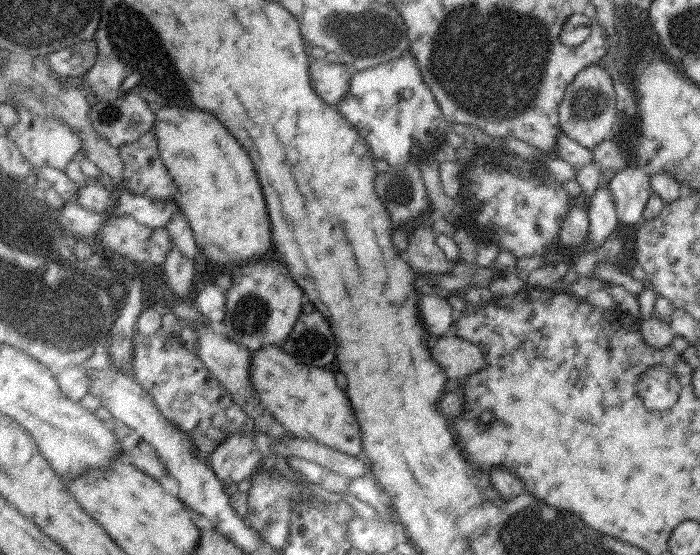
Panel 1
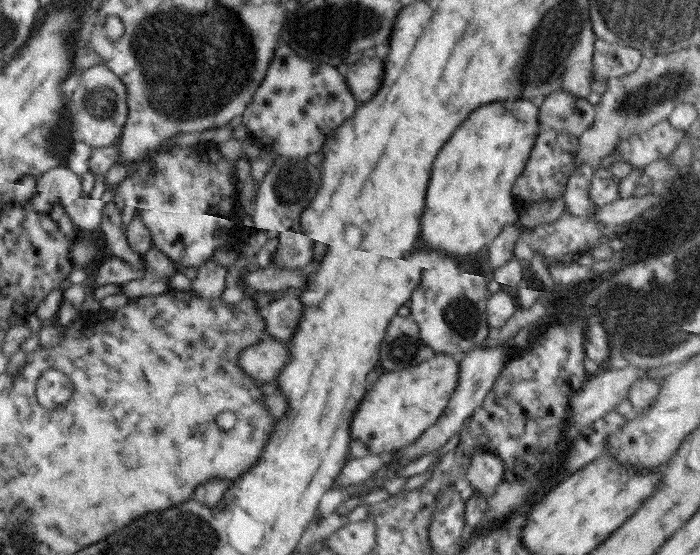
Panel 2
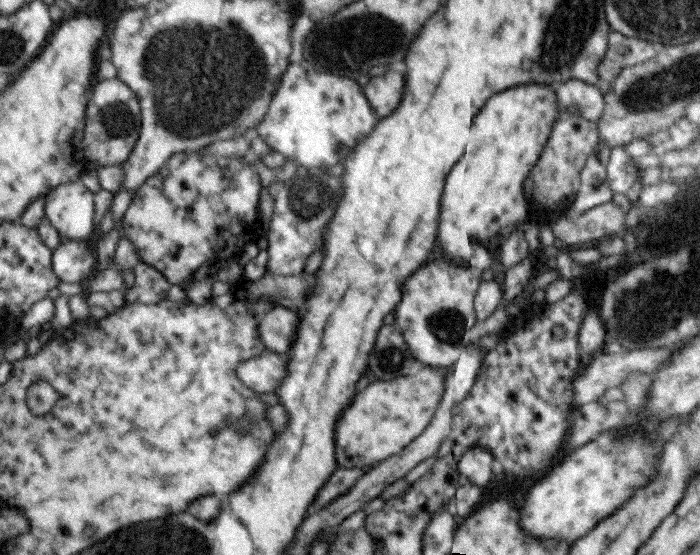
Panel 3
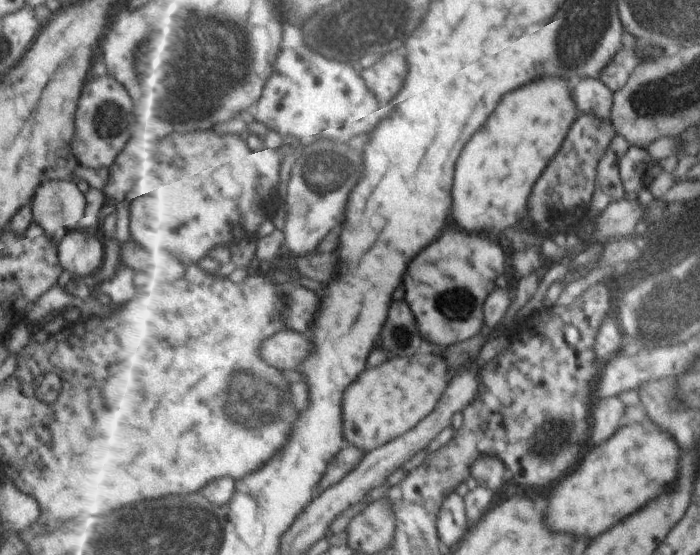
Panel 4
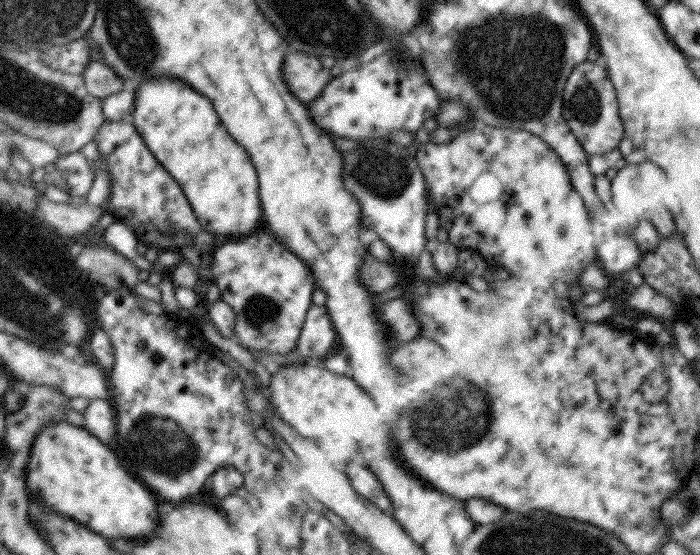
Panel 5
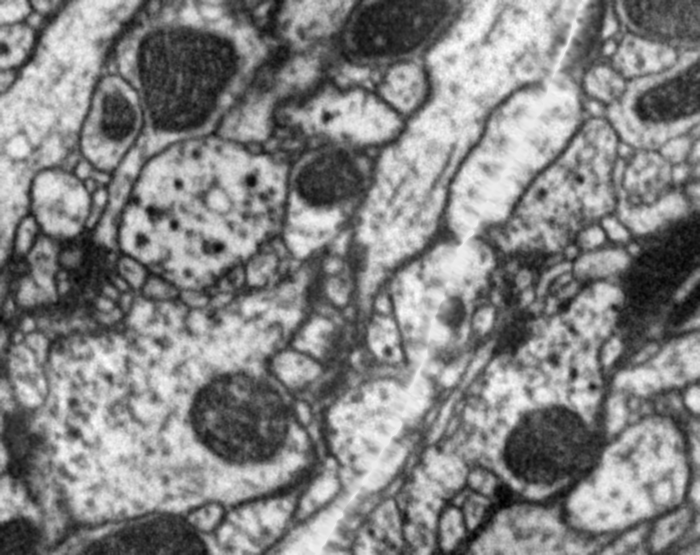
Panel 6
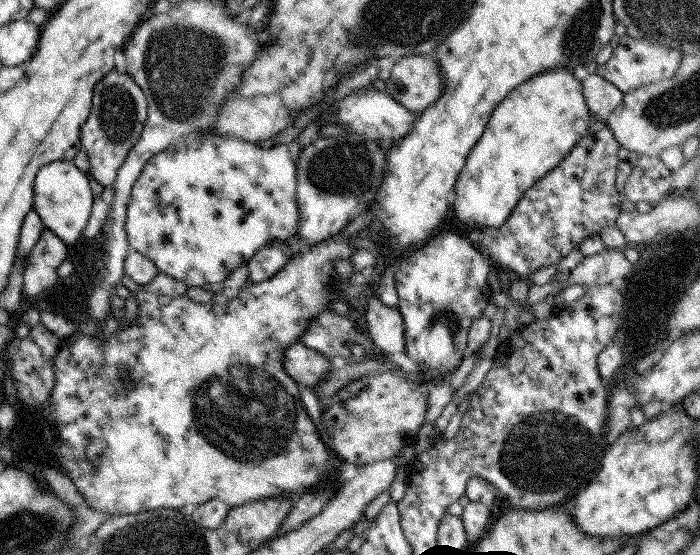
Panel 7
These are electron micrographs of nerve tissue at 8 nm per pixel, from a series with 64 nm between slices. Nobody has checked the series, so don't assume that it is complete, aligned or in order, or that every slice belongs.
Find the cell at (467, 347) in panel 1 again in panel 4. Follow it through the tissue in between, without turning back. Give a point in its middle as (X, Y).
(285, 351)

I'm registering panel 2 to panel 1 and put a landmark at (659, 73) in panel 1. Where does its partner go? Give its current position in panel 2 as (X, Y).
(27, 70)

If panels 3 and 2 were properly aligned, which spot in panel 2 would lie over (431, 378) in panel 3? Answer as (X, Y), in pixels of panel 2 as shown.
(444, 369)

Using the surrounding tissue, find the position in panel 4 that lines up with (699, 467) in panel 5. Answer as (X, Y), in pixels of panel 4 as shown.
(1, 465)

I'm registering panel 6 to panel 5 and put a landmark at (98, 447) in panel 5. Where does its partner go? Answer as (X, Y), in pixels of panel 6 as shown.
(610, 446)

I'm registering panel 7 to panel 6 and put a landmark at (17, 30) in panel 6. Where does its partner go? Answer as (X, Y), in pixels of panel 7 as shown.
(20, 24)

